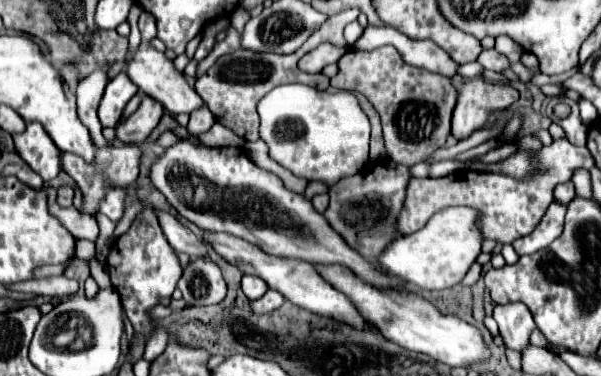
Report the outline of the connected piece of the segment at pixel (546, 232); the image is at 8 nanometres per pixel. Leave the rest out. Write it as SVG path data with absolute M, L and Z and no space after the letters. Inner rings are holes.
M553 200L551 206L547 208L545 216L541 218L541 222L535 226L535 230L513 242L515 252L519 256L525 256L525 254L533 254L541 248L547 248L547 244L551 244L563 232L565 212L567 212L567 206Z

